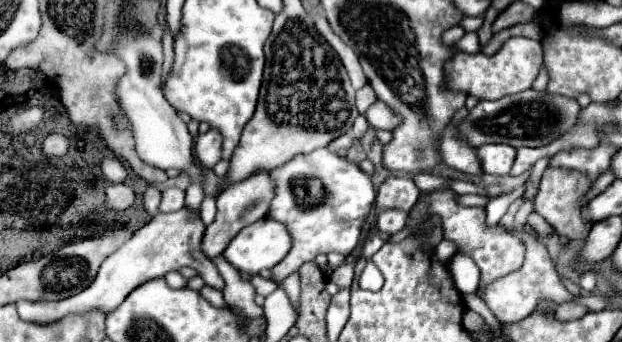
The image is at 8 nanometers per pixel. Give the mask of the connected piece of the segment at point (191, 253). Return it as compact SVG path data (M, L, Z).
M182 207L176 213L158 213L152 221L148 221L142 229L138 229L130 241L126 241L116 253L112 253L100 267L96 281L92 281L92 285L88 289L84 289L82 293L68 297L64 301L18 301L18 315L24 321L34 321L34 323L52 323L58 321L62 317L66 317L68 313L86 313L90 309L102 309L104 313L116 309L126 295L136 289L138 285L154 279L154 277L164 277L168 271L176 271L184 265L194 267L200 277L204 279L204 283L208 283L214 289L222 289L224 281L216 269L216 265L206 259L200 251L200 241L204 235L204 223L200 221L200 215L190 209L190 207Z

